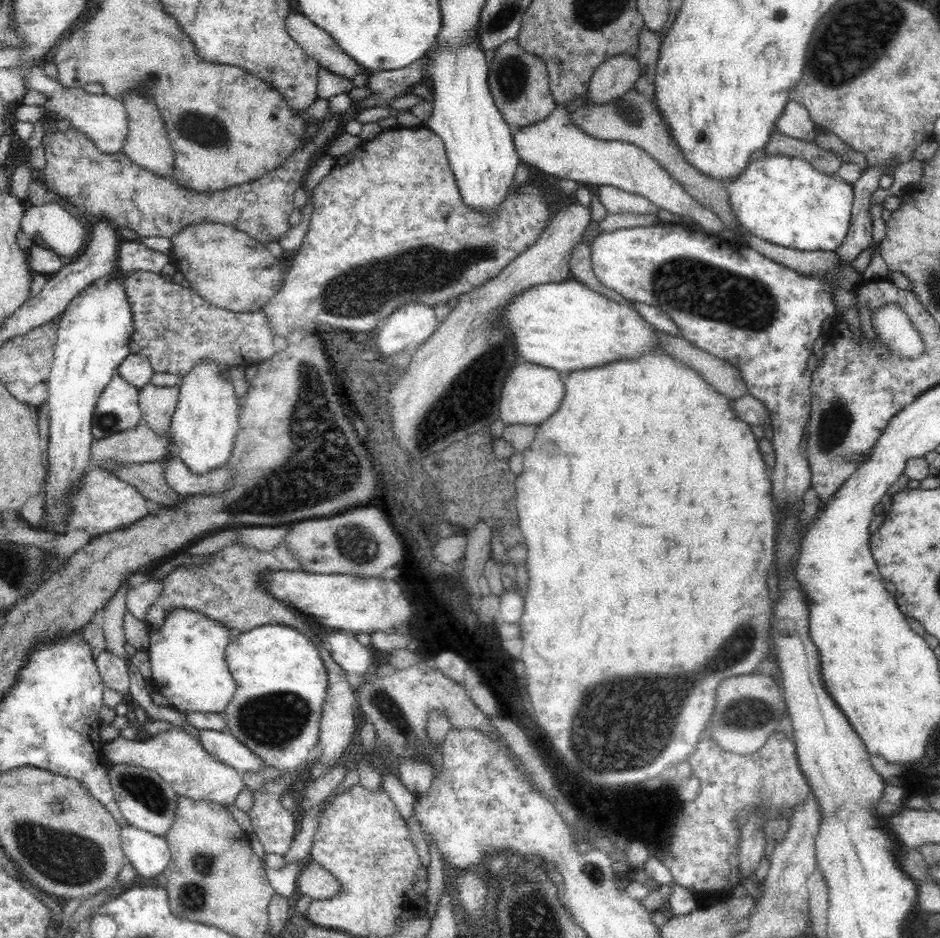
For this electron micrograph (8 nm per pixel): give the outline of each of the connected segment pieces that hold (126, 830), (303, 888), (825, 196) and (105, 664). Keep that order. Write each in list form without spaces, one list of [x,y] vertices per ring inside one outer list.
[[[128,824],[121,827],[120,839],[127,862],[140,878],[156,878],[168,866],[171,853],[166,838]]]
[[[314,861],[303,864],[296,882],[300,896],[308,896],[310,900],[332,898],[339,890],[339,882],[327,870]]]
[[[758,155],[744,172],[726,180],[732,216],[748,230],[768,242],[794,250],[834,252],[844,242],[851,224],[854,190],[836,175],[816,170],[800,157]]]
[[[104,650],[95,659],[100,677],[108,688],[129,695],[130,675],[123,659],[117,657],[110,651]]]

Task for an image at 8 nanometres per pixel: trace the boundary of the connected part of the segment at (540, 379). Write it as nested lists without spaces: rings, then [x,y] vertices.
[[[527,361],[526,364],[516,364],[504,382],[504,394],[500,400],[499,411],[505,427],[529,424],[536,428],[540,422],[550,418],[560,406],[561,399],[564,398],[562,376],[563,374],[556,370]]]

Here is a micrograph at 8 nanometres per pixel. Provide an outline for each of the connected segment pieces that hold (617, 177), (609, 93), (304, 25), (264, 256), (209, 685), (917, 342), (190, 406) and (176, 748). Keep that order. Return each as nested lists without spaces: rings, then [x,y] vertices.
[[[557,106],[544,120],[515,130],[514,143],[523,171],[534,168],[544,174],[585,184],[588,187],[598,186],[602,190],[630,193],[639,199],[652,201],[658,208],[664,208],[676,216],[691,215],[694,222],[700,224],[708,235],[725,234],[725,226],[720,218],[696,202],[650,154],[630,142],[602,140],[584,133],[570,119],[566,106]]]
[[[612,56],[602,62],[591,76],[587,102],[609,104],[635,88],[640,76],[637,56]]]
[[[290,10],[284,25],[310,61],[316,61],[321,68],[330,70],[332,74],[339,74],[342,78],[351,78],[352,81],[355,80],[356,74],[360,74],[360,70],[364,70],[327,32],[320,30],[319,26],[302,13]]]
[[[202,219],[201,222],[182,226],[170,240],[173,243],[173,252],[169,254],[170,270],[180,272],[192,291],[217,308],[236,313],[261,311],[273,295],[281,290],[283,278],[279,259],[272,256],[272,253],[262,244],[258,244],[251,235],[243,230],[236,230],[235,226]]]
[[[172,609],[156,634],[149,634],[146,648],[157,692],[178,712],[224,712],[236,692],[236,683],[224,660],[224,648],[236,633],[216,621],[186,609]]]
[[[884,306],[883,309],[876,310],[876,318],[872,318],[872,323],[876,323],[876,331],[883,342],[887,343],[888,350],[902,355],[903,358],[914,358],[922,354],[924,341],[907,314],[898,306]]]
[[[198,360],[188,375],[181,376],[180,385],[177,385],[180,396],[172,414],[171,435],[180,452],[177,457],[196,474],[225,466],[239,430],[239,401],[232,383],[222,379],[222,369],[218,360]]]
[[[168,729],[151,735],[148,739],[133,740],[122,736],[102,746],[102,757],[113,764],[126,762],[156,771],[172,786],[177,797],[194,801],[212,801],[220,805],[234,804],[237,796],[246,789],[242,775],[236,769],[216,760],[194,737],[184,731]]]

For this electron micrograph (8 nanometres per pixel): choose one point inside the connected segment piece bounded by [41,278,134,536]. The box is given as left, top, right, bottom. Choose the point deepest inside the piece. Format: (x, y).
(92, 341)

